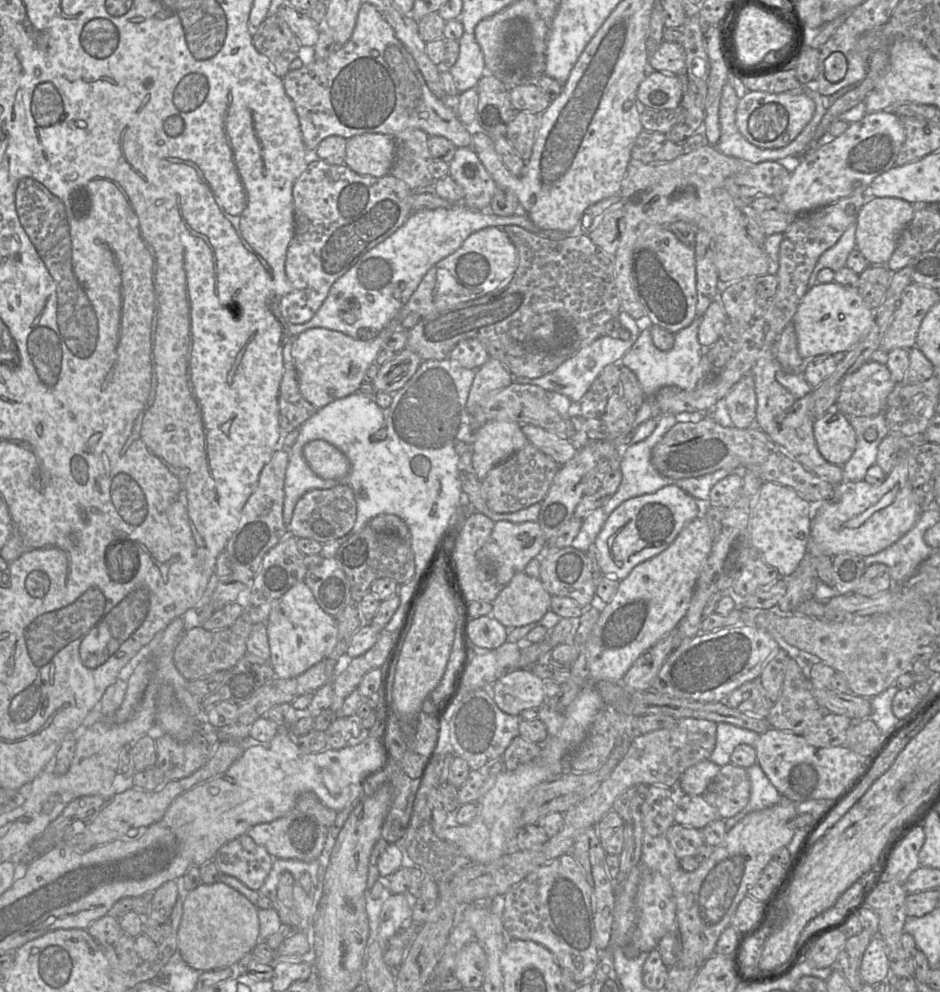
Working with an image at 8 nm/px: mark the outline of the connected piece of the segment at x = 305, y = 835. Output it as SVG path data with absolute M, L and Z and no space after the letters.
M304 792L298 796L295 807L289 813L271 822L257 824L246 834L256 844L265 847L273 860L280 858L311 862L322 853L328 830L334 825L336 817L337 812L325 806L314 793Z

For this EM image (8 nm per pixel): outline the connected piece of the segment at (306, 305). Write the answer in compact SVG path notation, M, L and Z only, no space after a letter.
M311 160L293 186L294 236L288 247L285 273L292 290L280 301L282 317L288 324L308 322L328 296L331 286L364 254L391 236L412 214L412 190L408 185L387 174L382 177L360 175L345 164L332 165Z

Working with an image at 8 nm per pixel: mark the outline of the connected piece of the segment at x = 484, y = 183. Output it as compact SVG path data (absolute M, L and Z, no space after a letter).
M457 147L449 162L449 175L464 192L464 203L469 209L493 213L490 202L497 184L471 147Z

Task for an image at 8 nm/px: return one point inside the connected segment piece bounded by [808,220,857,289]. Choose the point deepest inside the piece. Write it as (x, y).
(834, 258)

